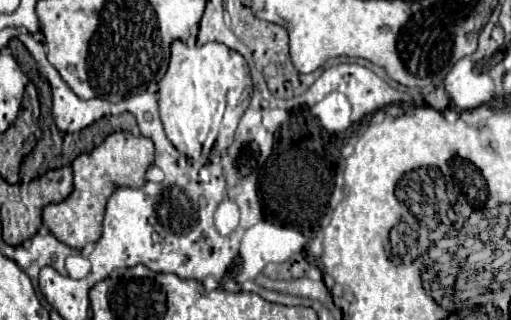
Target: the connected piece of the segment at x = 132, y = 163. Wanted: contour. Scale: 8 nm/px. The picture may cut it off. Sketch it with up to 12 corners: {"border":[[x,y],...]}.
{"border":[[114,132],[72,162],[74,190],[42,220],[70,248],[102,234],[106,200],[140,188],[150,138]]}

